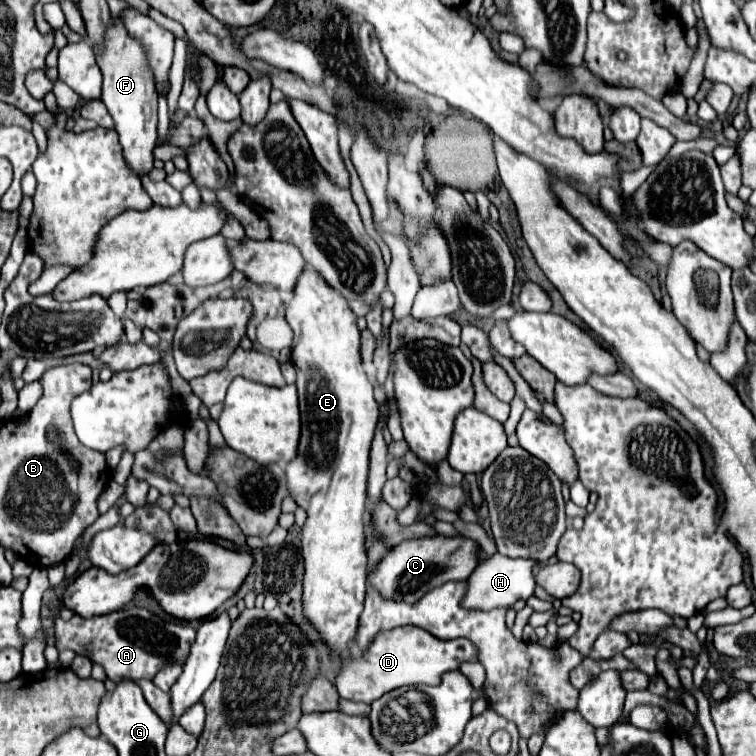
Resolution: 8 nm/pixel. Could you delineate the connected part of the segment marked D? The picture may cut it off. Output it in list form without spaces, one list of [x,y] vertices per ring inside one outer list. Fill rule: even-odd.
[[[401,626],[377,634],[377,638],[369,644],[369,650],[365,650],[359,658],[347,654],[335,678],[335,686],[341,698],[371,704],[385,692],[401,686],[437,684],[441,682],[443,672],[457,670],[461,662],[477,662],[477,650],[465,638],[439,640],[419,626]]]

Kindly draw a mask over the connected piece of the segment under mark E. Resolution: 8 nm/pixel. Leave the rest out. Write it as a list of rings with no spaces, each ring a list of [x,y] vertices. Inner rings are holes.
[[[305,270],[293,288],[293,298],[285,304],[285,320],[293,328],[295,342],[291,362],[297,370],[297,390],[301,408],[301,442],[299,454],[287,464],[287,482],[295,502],[307,510],[307,522],[303,526],[303,608],[311,624],[319,630],[329,648],[343,656],[349,652],[349,642],[355,640],[357,620],[365,600],[365,488],[369,472],[369,448],[373,432],[379,420],[379,406],[375,410],[373,386],[361,366],[357,316],[349,308],[347,300],[329,288],[321,274]]]

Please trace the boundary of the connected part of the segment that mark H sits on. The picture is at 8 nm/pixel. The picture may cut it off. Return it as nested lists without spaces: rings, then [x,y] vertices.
[[[501,554],[487,556],[467,578],[467,592],[461,600],[461,606],[467,610],[493,610],[501,606],[513,606],[517,600],[527,600],[535,590],[535,580],[531,574],[533,566],[535,562],[527,558],[509,558]]]

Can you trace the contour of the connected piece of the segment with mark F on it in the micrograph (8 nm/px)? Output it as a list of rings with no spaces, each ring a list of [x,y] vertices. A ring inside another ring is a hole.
[[[115,18],[115,24],[107,28],[105,48],[95,52],[97,64],[103,72],[101,100],[105,102],[115,122],[127,168],[137,176],[145,176],[153,170],[153,148],[157,146],[157,92],[145,50],[137,40],[127,34],[123,22]]]

